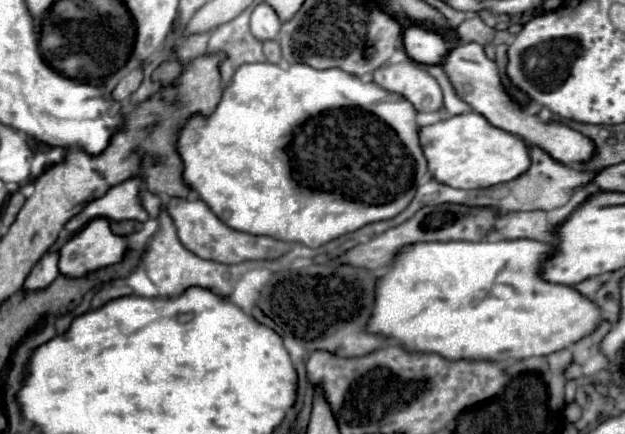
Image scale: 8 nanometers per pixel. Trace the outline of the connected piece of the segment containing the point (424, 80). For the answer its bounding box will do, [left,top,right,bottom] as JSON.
[374,60,442,112]

